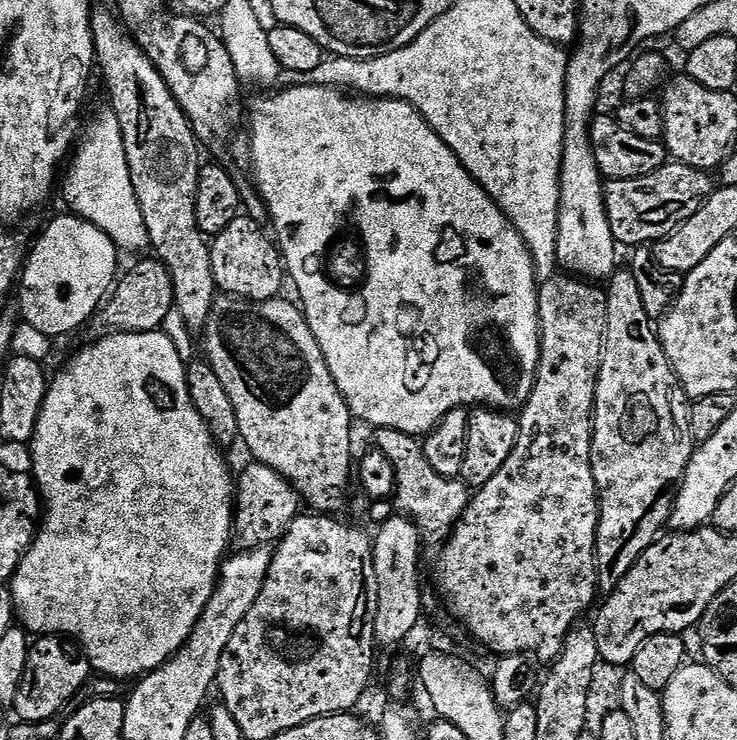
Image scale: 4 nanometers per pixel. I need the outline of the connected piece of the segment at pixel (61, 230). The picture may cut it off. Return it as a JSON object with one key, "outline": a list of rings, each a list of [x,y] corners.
{"outline":[[[67,215],[49,222],[40,241],[31,245],[18,277],[19,315],[23,323],[53,338],[68,336],[83,324],[85,327],[118,279],[118,249],[114,241],[80,216]]]}

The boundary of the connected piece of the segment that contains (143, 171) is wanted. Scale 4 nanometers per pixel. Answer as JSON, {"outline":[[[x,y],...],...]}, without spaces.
{"outline":[[[96,8],[91,15],[95,63],[99,75],[100,72],[104,75],[104,84],[112,99],[110,111],[122,126],[130,182],[134,182],[134,194],[138,198],[138,206],[142,206],[142,222],[146,222],[151,251],[156,251],[153,252],[155,259],[163,262],[170,274],[170,282],[174,282],[174,309],[182,314],[185,326],[191,333],[203,333],[218,289],[214,282],[212,249],[196,225],[196,187],[202,167],[201,145],[188,121],[188,115],[182,106],[178,106],[170,86],[166,86],[154,62],[150,62],[144,49],[126,31],[117,13]]]}

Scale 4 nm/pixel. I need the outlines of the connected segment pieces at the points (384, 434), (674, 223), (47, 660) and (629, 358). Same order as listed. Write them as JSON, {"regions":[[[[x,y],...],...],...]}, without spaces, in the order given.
{"regions":[[[[377,428],[375,451],[386,454],[390,466],[394,470],[396,491],[394,501],[401,513],[416,523],[425,537],[440,536],[451,533],[462,514],[468,509],[470,489],[463,480],[443,477],[434,470],[427,460],[424,445],[417,437],[393,428]]],[[[669,162],[642,178],[609,180],[604,186],[604,205],[617,245],[648,246],[668,236],[693,216],[714,190],[714,180],[703,168]]],[[[44,634],[31,641],[26,658],[26,670],[22,674],[22,686],[18,686],[18,698],[14,705],[21,721],[41,724],[43,720],[59,717],[59,712],[79,694],[90,677],[90,665],[83,655],[71,652],[65,641],[56,634]]],[[[617,270],[613,272],[607,281],[606,291],[608,301],[606,302],[604,353],[602,354],[602,362],[600,363],[598,378],[596,379],[596,403],[592,405],[592,473],[596,483],[596,497],[600,499],[600,521],[596,531],[596,582],[599,591],[604,594],[613,592],[616,589],[618,582],[622,582],[622,578],[626,578],[626,574],[630,574],[634,562],[638,562],[638,558],[642,558],[645,550],[653,542],[660,539],[662,533],[668,528],[668,519],[672,513],[673,497],[671,495],[664,496],[664,491],[668,487],[671,489],[673,486],[679,485],[680,481],[684,479],[684,471],[694,451],[694,441],[690,430],[690,422],[688,421],[689,401],[685,397],[683,388],[680,386],[680,379],[677,378],[676,371],[672,369],[670,362],[666,358],[664,347],[658,335],[657,325],[654,323],[653,317],[648,315],[646,306],[642,306],[642,293],[638,290],[638,282],[635,281],[634,274],[631,270],[624,270],[624,272],[623,270]]]]}

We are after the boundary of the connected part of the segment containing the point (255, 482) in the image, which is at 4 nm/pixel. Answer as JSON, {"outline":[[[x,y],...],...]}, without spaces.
{"outline":[[[248,462],[234,480],[234,544],[237,549],[275,545],[297,516],[301,515],[302,501],[292,484],[270,466]]]}

